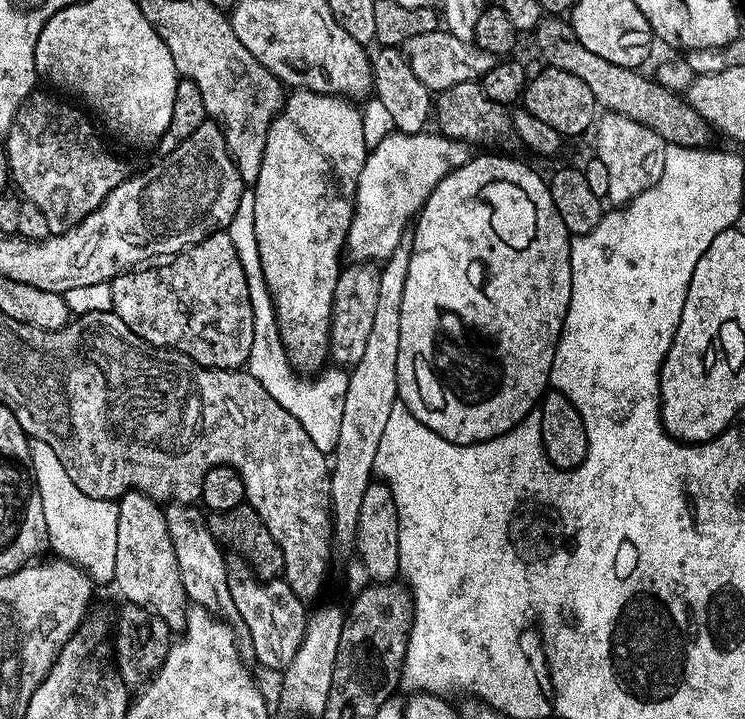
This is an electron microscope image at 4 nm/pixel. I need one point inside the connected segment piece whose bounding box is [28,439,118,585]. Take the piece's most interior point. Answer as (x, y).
(83, 530)

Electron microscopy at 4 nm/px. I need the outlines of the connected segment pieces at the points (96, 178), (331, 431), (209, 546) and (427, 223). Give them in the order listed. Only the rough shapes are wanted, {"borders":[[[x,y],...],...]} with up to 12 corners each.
{"borders":[[[33,91],[8,127],[19,195],[69,232],[126,179],[89,117]],[[245,190],[226,231],[250,290],[246,370],[298,418],[318,450],[336,451],[348,372],[305,378],[288,361]],[[196,504],[164,517],[189,601],[233,626],[226,552]],[[508,156],[414,221],[399,403],[455,444],[549,389],[572,242]]]}

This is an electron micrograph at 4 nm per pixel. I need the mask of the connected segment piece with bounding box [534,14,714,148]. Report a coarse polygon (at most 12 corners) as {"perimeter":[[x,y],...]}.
{"perimeter":[[556,14],[535,30],[549,68],[590,86],[604,112],[667,145],[707,148],[712,125],[643,71],[586,50]]}

